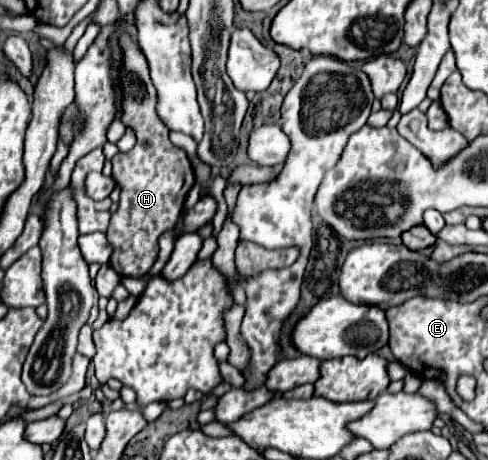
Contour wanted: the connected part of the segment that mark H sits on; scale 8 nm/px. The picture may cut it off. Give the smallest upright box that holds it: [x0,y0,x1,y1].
[107,34,195,276]

